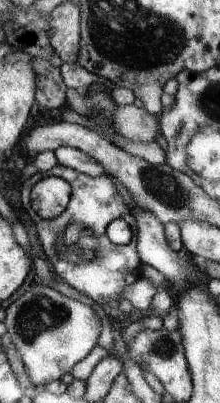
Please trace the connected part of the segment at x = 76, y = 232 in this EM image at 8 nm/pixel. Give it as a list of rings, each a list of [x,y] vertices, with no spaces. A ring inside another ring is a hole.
[[[58,164],[47,172],[35,172],[21,184],[21,204],[25,212],[35,221],[39,241],[49,260],[50,270],[57,280],[67,283],[100,306],[108,304],[109,308],[116,306],[124,290],[139,279],[137,270],[141,266],[141,260],[137,256],[135,216],[132,216],[132,211],[118,193],[110,175],[103,174],[91,178],[72,170],[71,167]],[[51,176],[67,179],[71,189],[71,201],[60,216],[46,220],[33,211],[30,194],[37,182]],[[115,218],[123,218],[133,230],[133,240],[127,245],[115,245],[105,236],[107,226]]]

